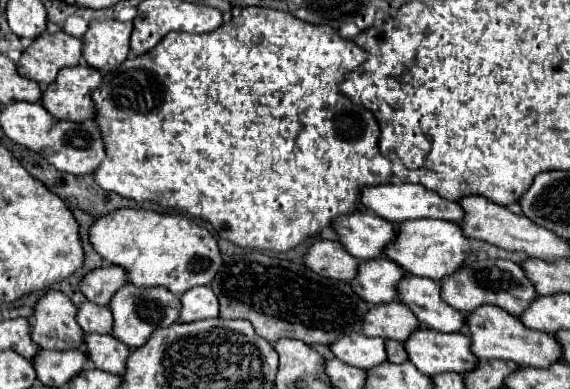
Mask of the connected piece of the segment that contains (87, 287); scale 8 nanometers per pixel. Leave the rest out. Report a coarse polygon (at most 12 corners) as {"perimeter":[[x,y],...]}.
{"perimeter":[[101,266],[79,282],[93,304],[107,306],[121,284],[121,266]]}

